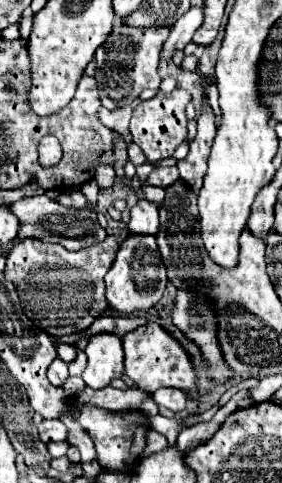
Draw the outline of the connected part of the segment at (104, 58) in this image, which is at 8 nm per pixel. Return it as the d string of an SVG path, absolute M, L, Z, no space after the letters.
M115 21L113 33L109 33L109 41L101 45L95 53L97 61L97 71L95 71L95 81L99 89L99 99L101 105L107 107L109 111L115 111L119 107L131 105L143 89L159 89L161 77L157 73L157 63L161 55L161 45L169 37L169 27L149 27L149 29L139 29L139 27L125 27L119 21Z

